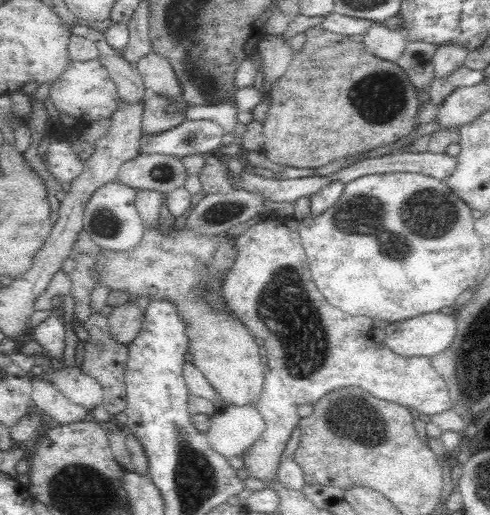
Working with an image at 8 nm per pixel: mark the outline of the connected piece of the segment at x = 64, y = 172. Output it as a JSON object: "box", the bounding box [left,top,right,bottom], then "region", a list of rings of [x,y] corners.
{"box":[42,144,84,182],"region":[[[52,144],[42,156],[42,166],[54,176],[56,182],[74,182],[84,172],[84,160],[78,158],[72,146],[68,144]]]}

